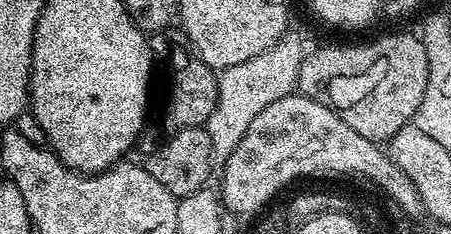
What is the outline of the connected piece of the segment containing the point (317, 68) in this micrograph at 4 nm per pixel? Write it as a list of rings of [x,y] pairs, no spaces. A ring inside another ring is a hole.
[[[390,33],[363,45],[326,45],[302,58],[297,92],[323,104],[348,123],[353,131],[377,143],[389,142],[405,125],[417,118],[418,108],[428,87],[428,55],[421,36],[410,33]]]

